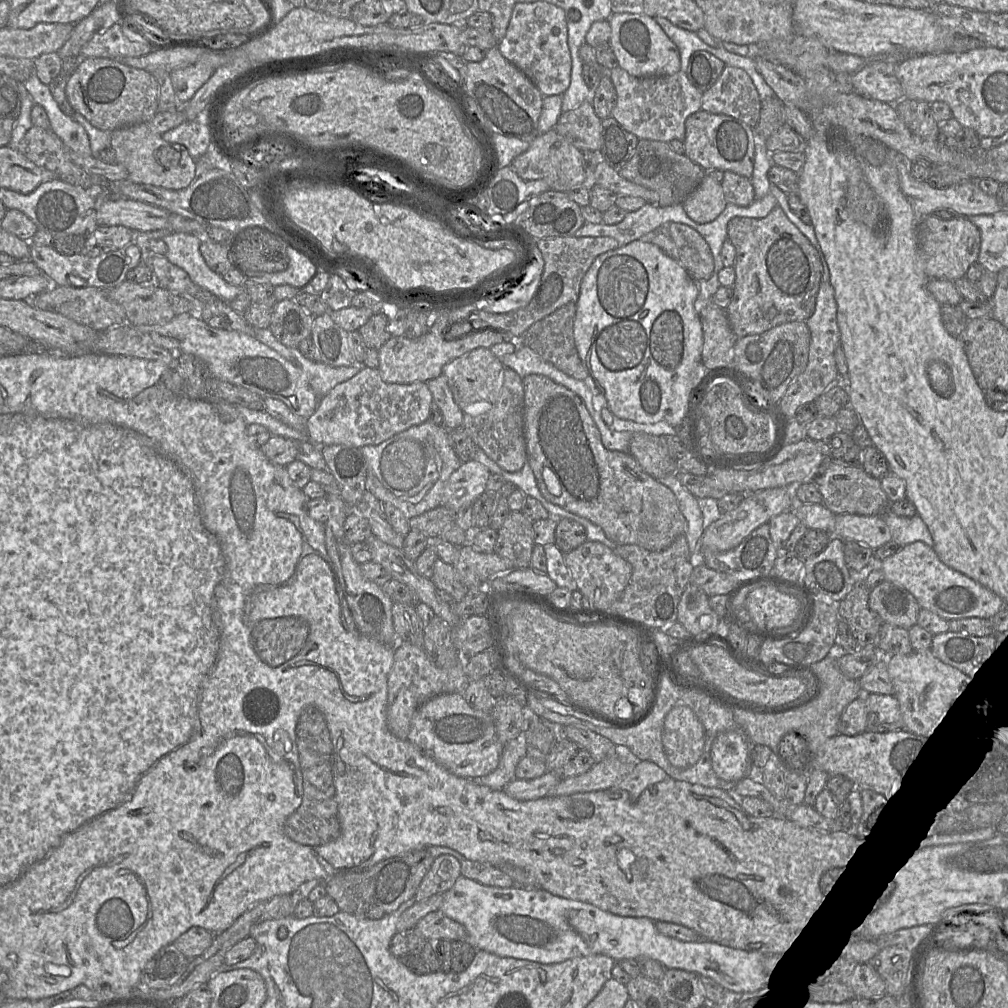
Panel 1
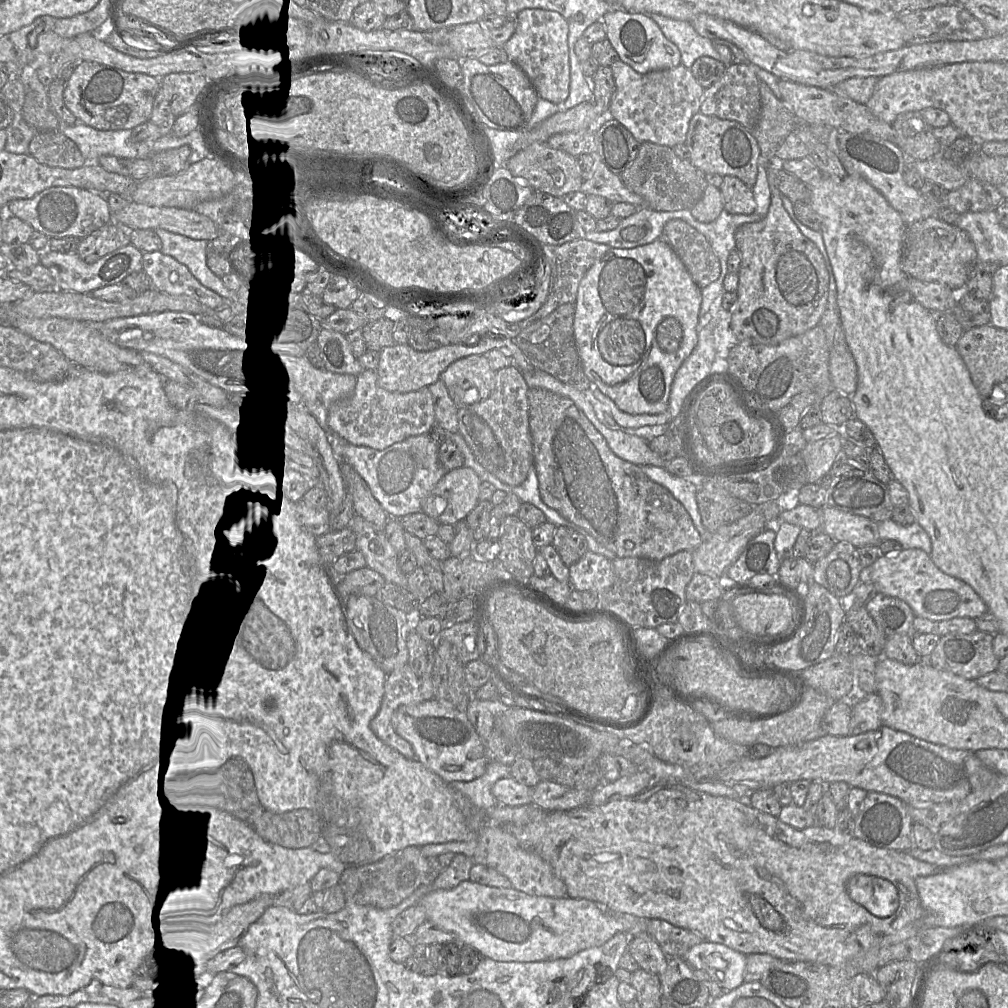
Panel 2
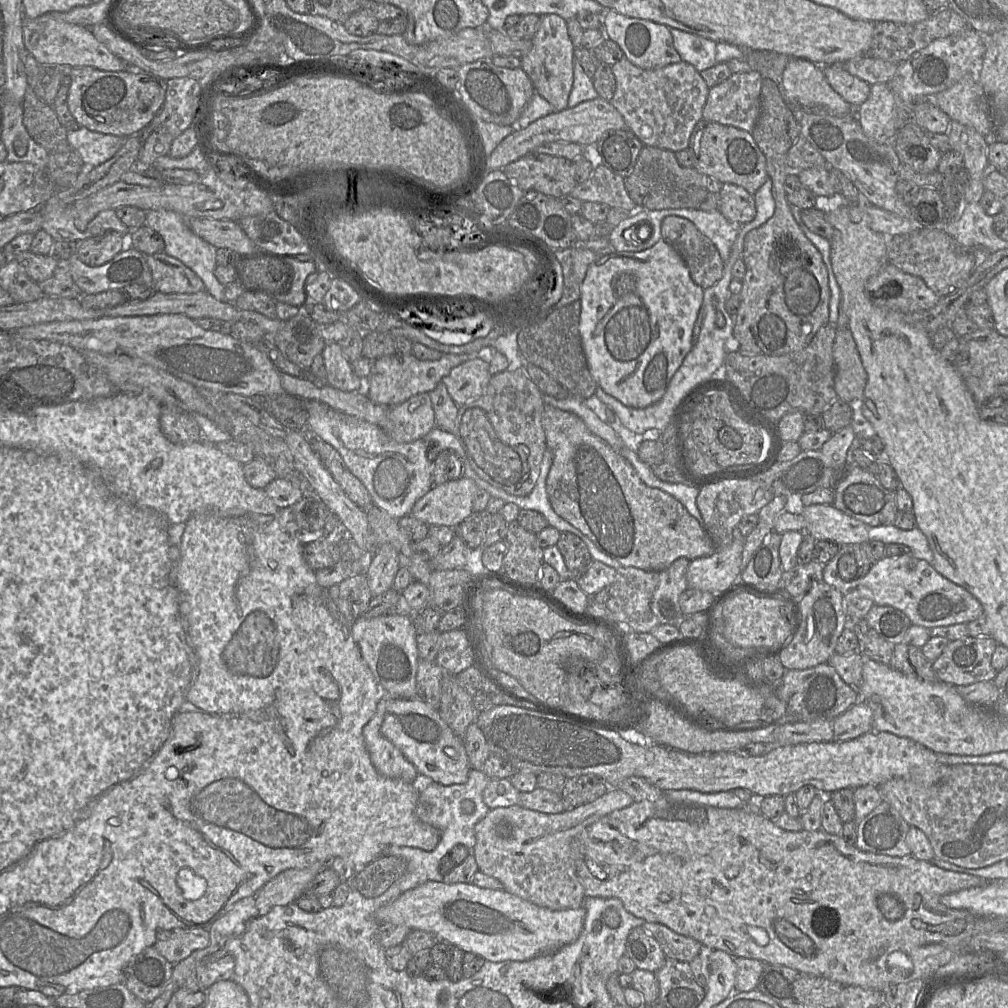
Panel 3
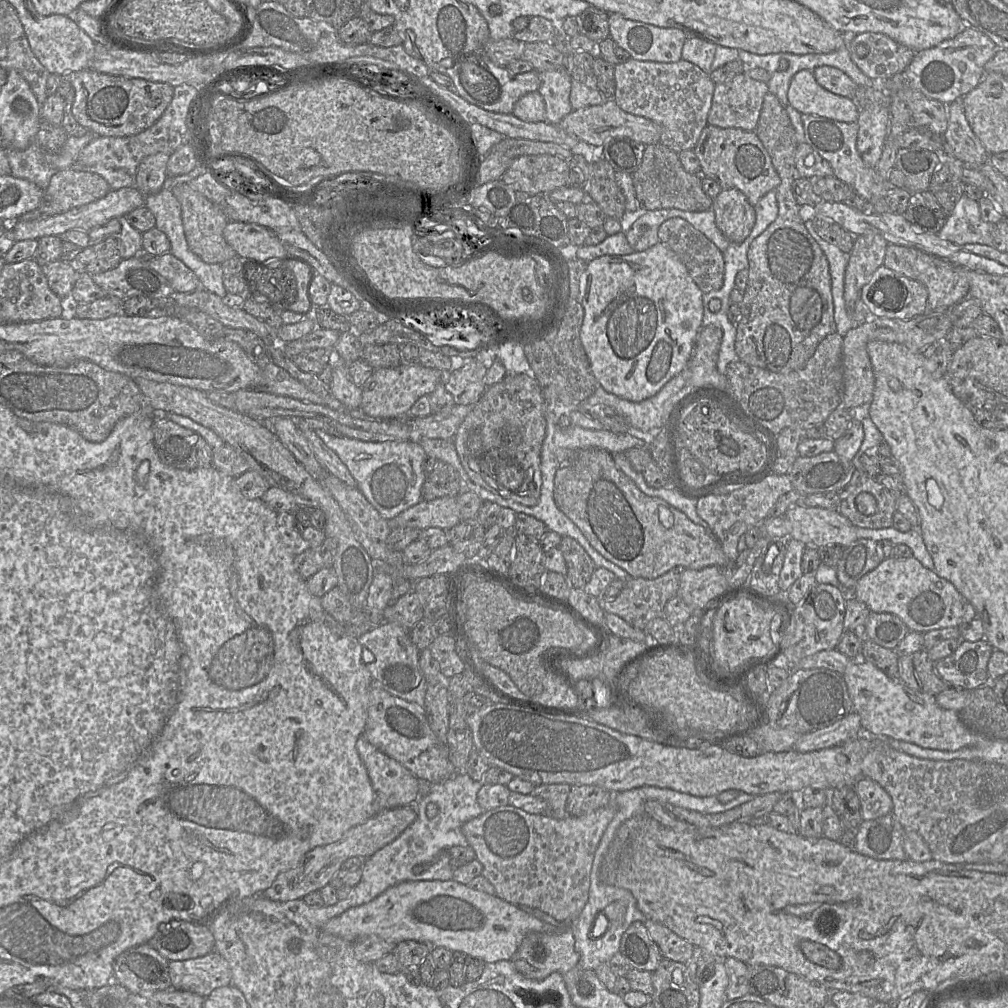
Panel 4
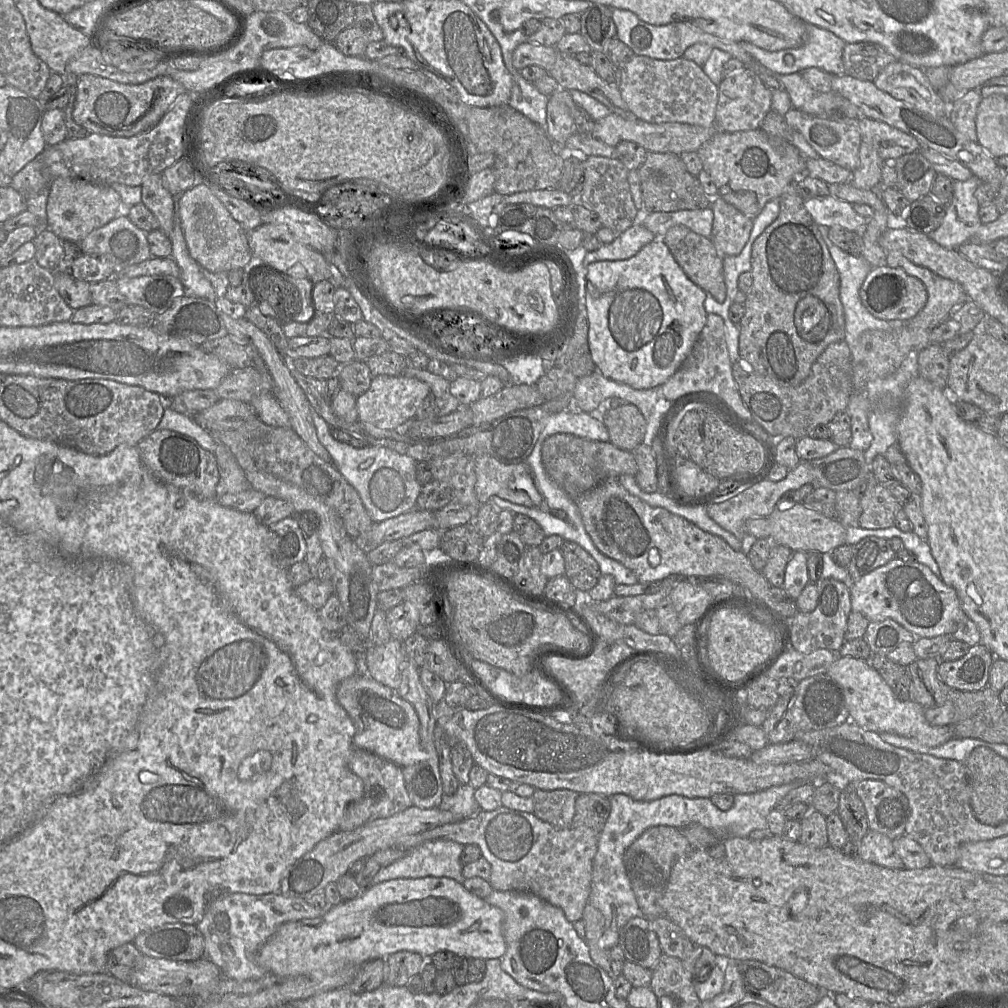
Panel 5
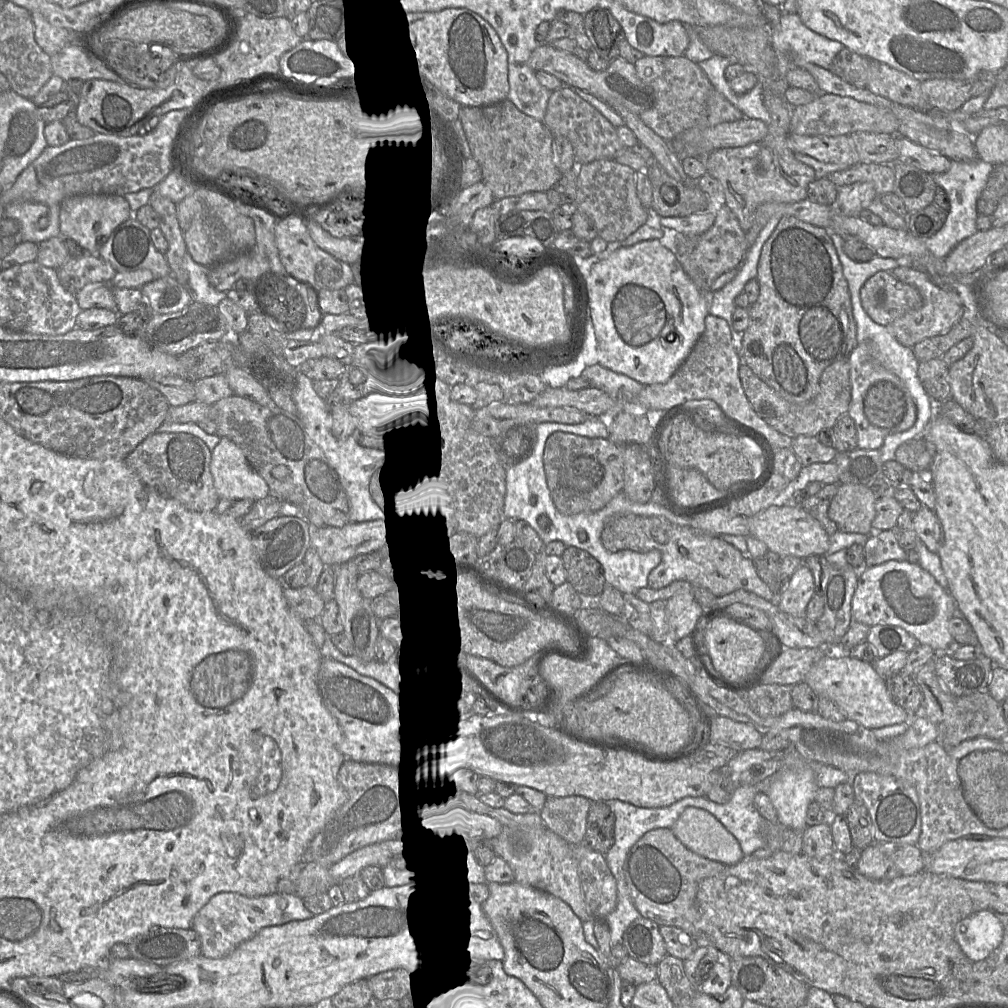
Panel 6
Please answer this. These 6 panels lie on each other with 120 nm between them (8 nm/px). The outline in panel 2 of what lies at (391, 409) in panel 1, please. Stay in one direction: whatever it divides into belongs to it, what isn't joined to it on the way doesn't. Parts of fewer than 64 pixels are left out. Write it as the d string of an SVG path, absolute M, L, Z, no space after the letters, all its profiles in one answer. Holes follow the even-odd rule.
M365 369L357 376L353 394L333 403L327 418L332 433L353 445L376 450L411 436L429 434L435 422L433 398L428 387L407 393L390 392L377 384L375 370Z

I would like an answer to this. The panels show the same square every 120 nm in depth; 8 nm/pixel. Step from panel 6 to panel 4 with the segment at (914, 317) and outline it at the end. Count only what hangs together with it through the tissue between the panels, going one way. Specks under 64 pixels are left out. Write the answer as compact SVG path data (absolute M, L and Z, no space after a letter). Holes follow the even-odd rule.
M888 244L884 263L887 268L922 283L928 291L925 313L947 311L969 295L965 268L914 247Z

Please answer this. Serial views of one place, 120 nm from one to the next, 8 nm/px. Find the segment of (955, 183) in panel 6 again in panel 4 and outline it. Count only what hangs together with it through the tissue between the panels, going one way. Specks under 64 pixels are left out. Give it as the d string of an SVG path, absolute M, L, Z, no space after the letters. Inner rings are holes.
M965 193L937 235L959 245L977 243L992 246L993 242L992 224L981 219L979 202Z

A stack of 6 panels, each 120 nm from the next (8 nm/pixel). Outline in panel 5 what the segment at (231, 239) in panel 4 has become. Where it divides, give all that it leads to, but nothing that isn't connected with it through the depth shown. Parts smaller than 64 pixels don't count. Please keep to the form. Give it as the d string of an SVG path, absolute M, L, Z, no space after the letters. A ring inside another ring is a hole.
M266 223L252 231L247 231L248 242L256 262L268 264L287 275L287 271L296 263L303 265L307 278L314 284L331 279L330 263L324 255L299 242L285 224Z

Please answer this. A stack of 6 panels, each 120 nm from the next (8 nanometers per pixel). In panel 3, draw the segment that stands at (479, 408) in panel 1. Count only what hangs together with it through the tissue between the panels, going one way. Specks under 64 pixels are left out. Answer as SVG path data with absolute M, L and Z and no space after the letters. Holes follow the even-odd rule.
M476 357L454 367L442 382L460 407L482 396L491 377L490 363Z

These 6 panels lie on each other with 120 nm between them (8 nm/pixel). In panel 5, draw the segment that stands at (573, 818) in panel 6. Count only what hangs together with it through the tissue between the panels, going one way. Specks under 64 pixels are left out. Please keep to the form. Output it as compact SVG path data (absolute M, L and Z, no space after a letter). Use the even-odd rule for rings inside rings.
M535 789L532 795L533 813L556 828L570 828L575 814L575 801L579 794L566 789Z

